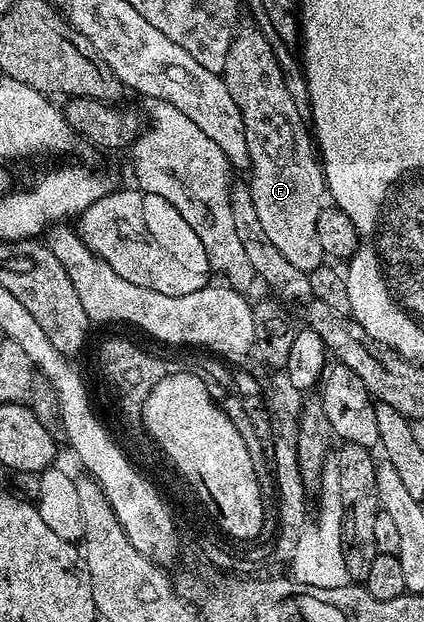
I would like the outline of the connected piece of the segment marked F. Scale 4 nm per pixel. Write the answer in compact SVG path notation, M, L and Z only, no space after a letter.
M241 28L234 34L223 77L245 125L245 143L253 174L247 185L264 239L292 267L308 274L324 263L318 220L319 214L332 205L310 127L299 116L271 44L258 29Z

